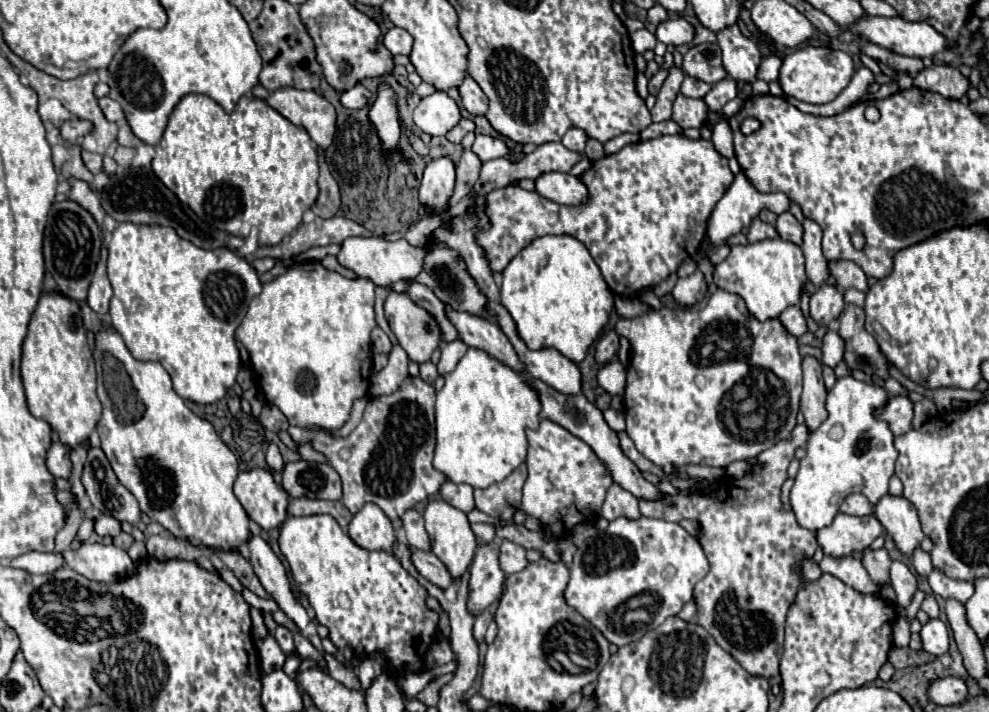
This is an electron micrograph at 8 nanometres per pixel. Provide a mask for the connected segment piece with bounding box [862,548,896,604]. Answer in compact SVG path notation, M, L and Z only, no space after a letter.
M880 548L880 550L866 550L864 558L862 558L862 564L868 570L870 578L874 580L874 584L884 588L880 592L881 597L886 602L889 601L892 604L896 604L896 594L890 580L890 564L892 564L892 560L890 560L888 552L884 548Z

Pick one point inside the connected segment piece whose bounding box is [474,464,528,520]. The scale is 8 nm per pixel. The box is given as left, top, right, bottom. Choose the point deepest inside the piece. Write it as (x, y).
(501, 500)

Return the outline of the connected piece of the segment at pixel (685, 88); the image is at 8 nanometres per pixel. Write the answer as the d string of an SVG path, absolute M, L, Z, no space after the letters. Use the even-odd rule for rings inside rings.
M686 76L684 78L684 82L682 82L682 88L680 88L680 92L684 94L684 96L688 96L688 98L704 98L708 92L710 92L710 84L706 84L706 82L702 82L702 80L696 80L696 78L692 78L692 76Z

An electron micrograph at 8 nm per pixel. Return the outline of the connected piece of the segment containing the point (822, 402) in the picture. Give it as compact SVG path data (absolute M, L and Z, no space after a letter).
M806 356L802 360L804 370L804 390L800 398L800 412L804 414L804 422L810 432L826 420L826 386L822 382L822 364L816 358Z

